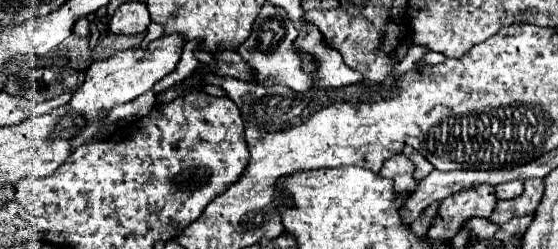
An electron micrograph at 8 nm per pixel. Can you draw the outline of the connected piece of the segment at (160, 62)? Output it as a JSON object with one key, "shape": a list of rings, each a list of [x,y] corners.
{"shape":[[[162,35],[160,39],[148,43],[146,49],[132,47],[132,49],[112,55],[110,59],[94,61],[86,71],[84,85],[78,87],[78,91],[74,93],[74,97],[70,99],[68,105],[76,113],[80,113],[84,117],[84,121],[94,123],[104,109],[110,113],[114,105],[128,103],[128,101],[140,97],[142,93],[150,91],[164,75],[172,73],[180,61],[182,47],[184,47],[184,39],[180,39],[180,35]]]}

